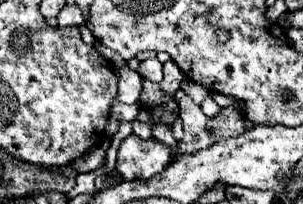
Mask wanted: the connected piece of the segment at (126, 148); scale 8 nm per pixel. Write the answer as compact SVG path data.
M130 134L120 144L116 172L120 176L120 182L148 180L150 176L160 174L174 158L176 156L170 146L158 140L142 140L140 136Z

